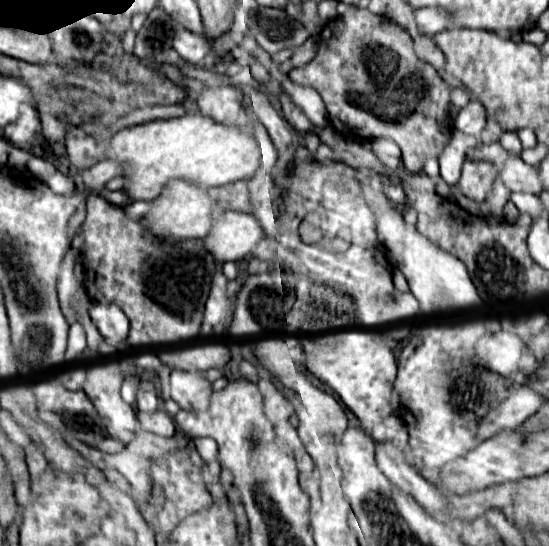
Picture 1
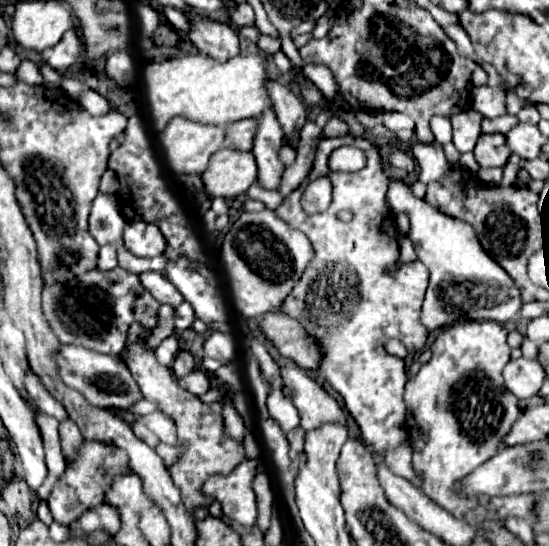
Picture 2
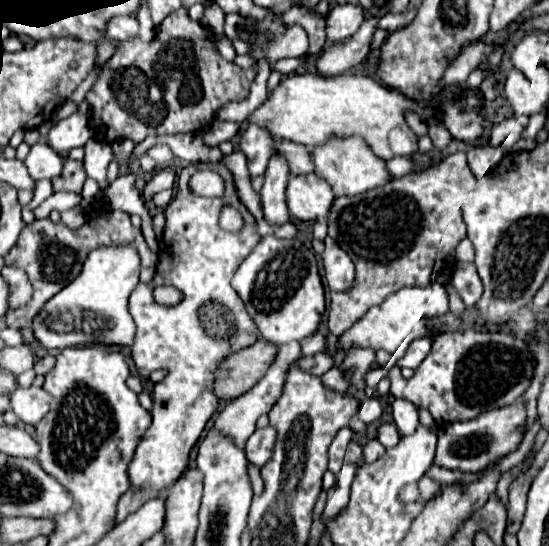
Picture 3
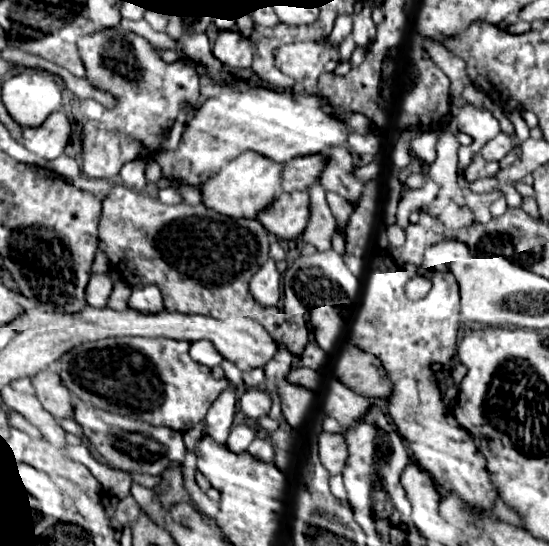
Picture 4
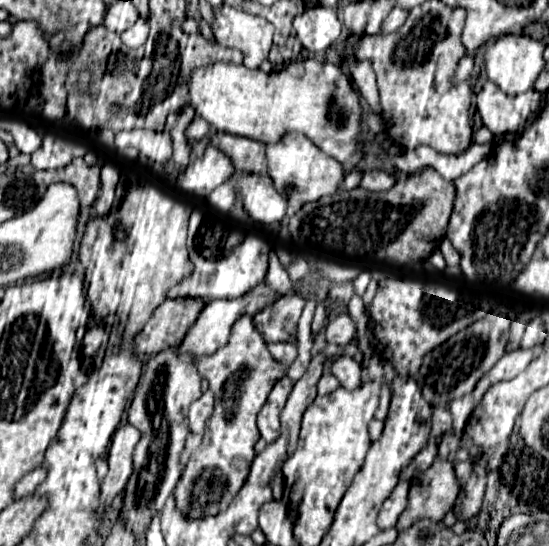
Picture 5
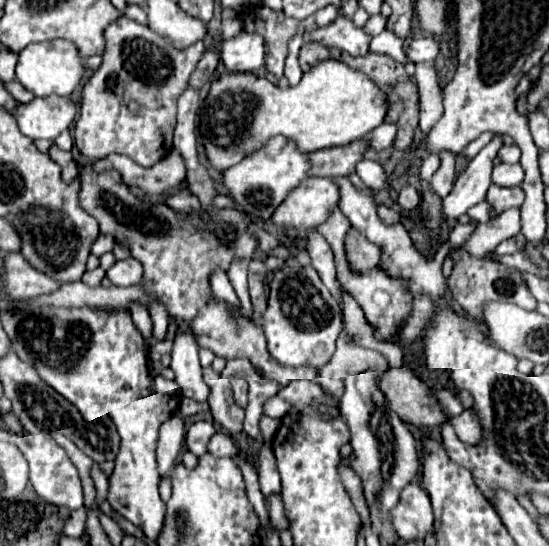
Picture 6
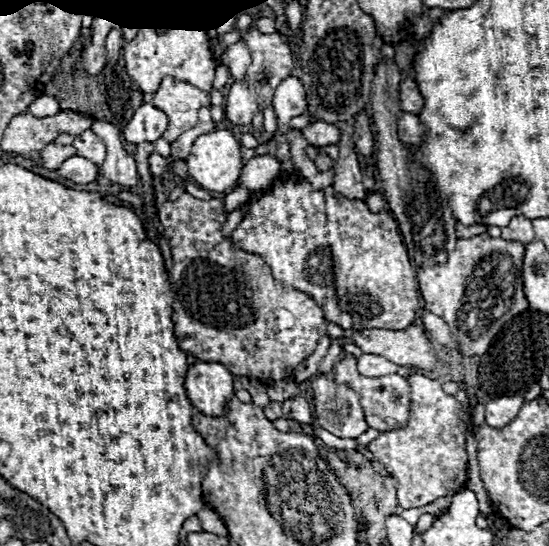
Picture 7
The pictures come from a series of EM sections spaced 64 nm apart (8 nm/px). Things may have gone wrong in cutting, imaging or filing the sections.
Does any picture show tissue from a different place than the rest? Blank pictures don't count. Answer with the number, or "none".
7

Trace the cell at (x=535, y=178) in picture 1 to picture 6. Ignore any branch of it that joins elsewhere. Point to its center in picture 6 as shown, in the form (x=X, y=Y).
(x=504, y=175)

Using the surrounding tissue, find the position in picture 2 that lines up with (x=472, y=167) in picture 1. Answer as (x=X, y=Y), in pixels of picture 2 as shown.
(x=487, y=137)

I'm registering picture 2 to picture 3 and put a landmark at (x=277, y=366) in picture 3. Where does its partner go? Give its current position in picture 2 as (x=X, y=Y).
(x=270, y=342)

